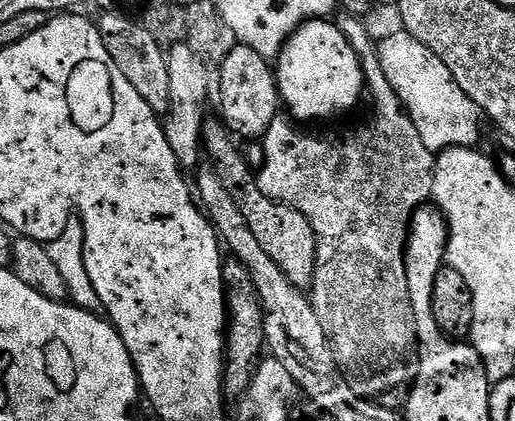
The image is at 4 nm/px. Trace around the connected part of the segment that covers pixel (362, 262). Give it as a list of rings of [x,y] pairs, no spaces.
[[[345,17],[339,26],[361,58],[365,89],[368,98],[373,98],[374,119],[338,135],[308,135],[305,132],[308,130],[298,129],[292,118],[273,119],[259,143],[265,160],[255,178],[263,194],[307,217],[317,238],[317,264],[309,289],[315,316],[347,384],[359,398],[380,405],[387,391],[401,385],[407,377],[415,379],[419,366],[419,323],[415,321],[417,309],[407,285],[405,241],[413,214],[430,202],[435,155],[423,145],[415,121],[411,121],[405,104],[396,95],[391,81],[387,81],[387,73],[383,73],[383,65],[379,65],[375,39],[361,23],[364,22],[360,18]]]

